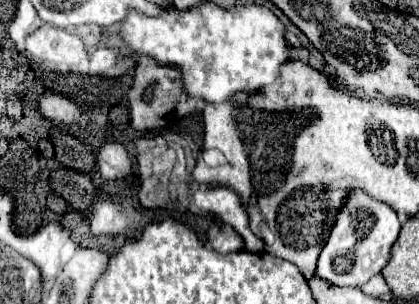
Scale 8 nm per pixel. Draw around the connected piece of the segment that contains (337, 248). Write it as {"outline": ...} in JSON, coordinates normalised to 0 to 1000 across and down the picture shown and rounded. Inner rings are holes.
{"outline":[[[866,622],[833,628],[819,681],[800,714],[785,786],[761,832],[752,905],[804,944],[857,944],[876,931],[924,872],[928,826],[952,780],[952,753],[957,734],[933,674],[905,655],[885,655],[885,641],[876,641]]]}

